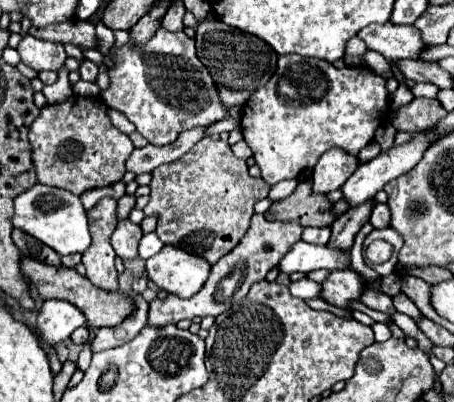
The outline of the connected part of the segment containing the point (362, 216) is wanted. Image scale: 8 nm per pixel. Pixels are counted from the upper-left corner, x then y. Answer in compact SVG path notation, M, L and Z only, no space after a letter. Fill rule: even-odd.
M366 201L358 207L350 207L344 215L340 215L332 225L332 237L330 237L328 245L350 251L356 233L370 219L370 213L372 213L374 205L376 205L376 201Z

